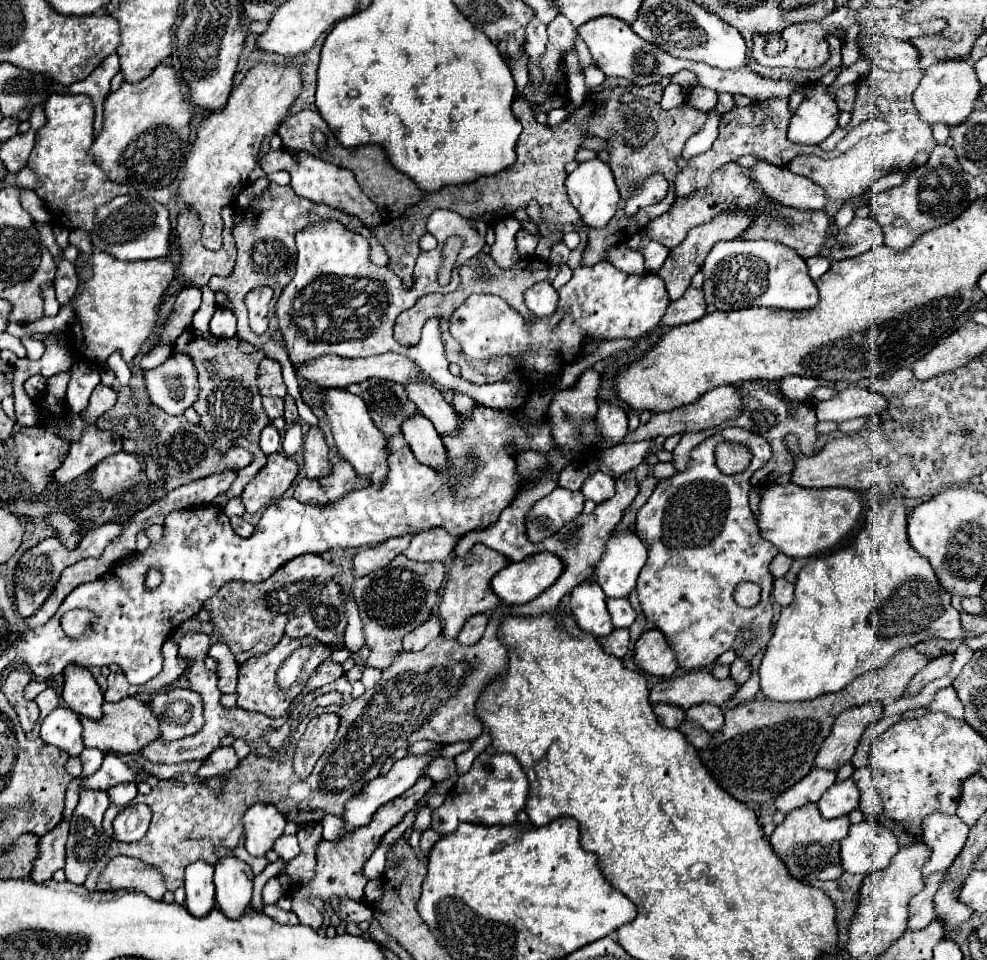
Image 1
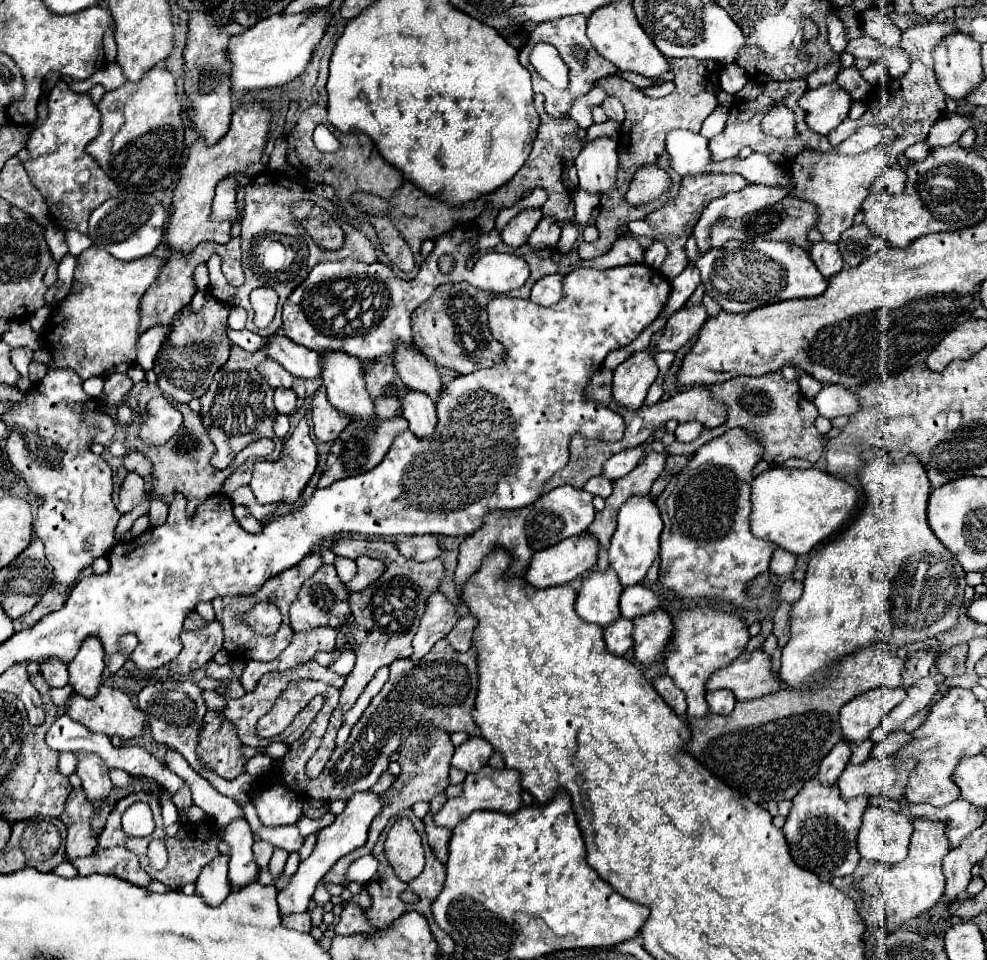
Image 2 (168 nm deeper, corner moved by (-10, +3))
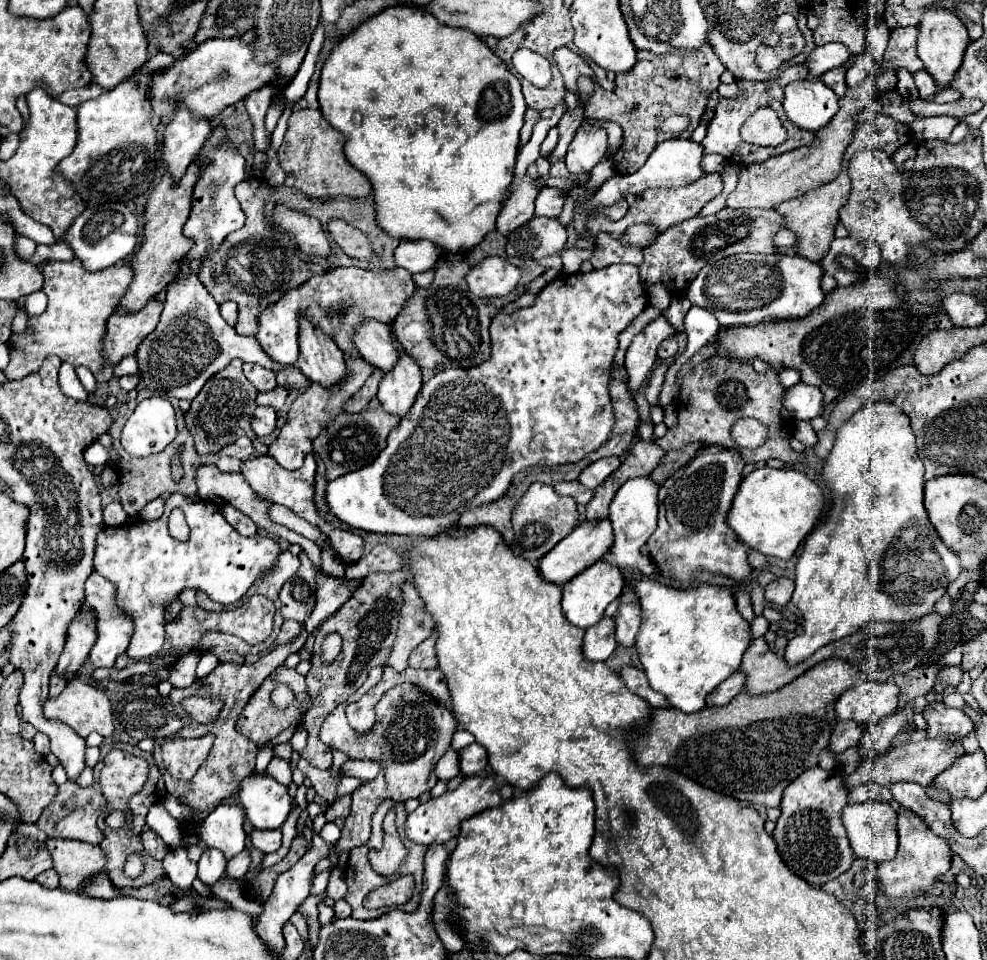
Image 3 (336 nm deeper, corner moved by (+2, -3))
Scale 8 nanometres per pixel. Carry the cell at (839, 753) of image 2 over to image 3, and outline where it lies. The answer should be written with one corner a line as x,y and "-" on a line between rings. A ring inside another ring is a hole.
843,721
843,723
835,725
831,741
829,741
835,755
849,749
849,747
859,745
859,739
861,739
863,731
865,731
865,725
859,725
857,721

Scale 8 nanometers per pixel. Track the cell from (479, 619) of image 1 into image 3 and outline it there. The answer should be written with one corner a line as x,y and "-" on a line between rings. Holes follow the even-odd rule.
433,633
429,639
425,639
425,641
409,655
409,667
423,667
423,669
433,669
433,667
437,667
435,641
437,641
437,635
435,635
435,633

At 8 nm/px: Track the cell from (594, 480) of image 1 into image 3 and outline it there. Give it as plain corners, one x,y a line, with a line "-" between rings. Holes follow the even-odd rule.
561,481
553,489
555,489
555,493
573,497
577,503
589,503
591,497
593,497
593,491
587,489
587,487
583,487
579,481

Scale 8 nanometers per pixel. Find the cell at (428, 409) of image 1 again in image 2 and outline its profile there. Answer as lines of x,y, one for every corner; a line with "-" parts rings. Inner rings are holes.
397,347
395,353
395,369
403,383
407,383
409,389
427,393
435,403
439,401
445,385
439,377
439,371
433,361
429,361
425,355
421,355
415,347

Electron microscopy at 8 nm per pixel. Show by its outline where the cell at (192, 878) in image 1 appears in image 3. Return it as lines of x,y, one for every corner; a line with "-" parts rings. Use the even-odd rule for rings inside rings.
205,849
201,859
199,859
199,879
205,885
213,885
223,873
225,873
227,859
219,849

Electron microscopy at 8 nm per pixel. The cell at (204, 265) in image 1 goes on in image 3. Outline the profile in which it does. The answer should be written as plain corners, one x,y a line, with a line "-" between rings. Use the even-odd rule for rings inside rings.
151,299
139,313
129,313
129,315
113,313
107,321
107,333
103,341
105,361
117,365
123,357
135,355
139,343
159,323
161,309
163,303

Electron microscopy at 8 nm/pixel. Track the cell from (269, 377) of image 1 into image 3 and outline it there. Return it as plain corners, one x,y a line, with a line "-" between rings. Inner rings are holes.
245,363
243,365
243,375
255,385
257,391
271,391
271,389
277,387
277,383
275,383
275,371
263,369
261,365

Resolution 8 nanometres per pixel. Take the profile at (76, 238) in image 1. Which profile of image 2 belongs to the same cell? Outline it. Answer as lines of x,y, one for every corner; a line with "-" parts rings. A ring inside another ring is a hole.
67,231
67,245
69,245
69,253
71,255
79,255
81,251
89,249
93,243
87,235
79,233
79,231

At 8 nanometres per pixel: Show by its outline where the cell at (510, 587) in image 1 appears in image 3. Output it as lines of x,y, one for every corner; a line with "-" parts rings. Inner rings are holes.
581,521
577,525
577,529
567,535
563,541
559,541
539,563
539,571
541,577
545,581
557,583
561,585
563,581
575,577
579,573
579,569
583,571
587,565
593,565
595,561
599,561
603,557
603,553
607,553
607,549
611,549
611,521

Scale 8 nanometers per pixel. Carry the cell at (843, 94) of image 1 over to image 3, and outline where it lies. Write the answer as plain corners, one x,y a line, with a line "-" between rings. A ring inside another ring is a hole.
835,67
827,73
821,75
821,81
825,85
829,85
837,97
843,97
845,95
845,89
847,89
847,83
845,83
845,67

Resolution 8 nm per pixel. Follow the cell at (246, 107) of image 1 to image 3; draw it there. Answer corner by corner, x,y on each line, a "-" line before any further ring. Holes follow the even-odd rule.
199,163
189,165
187,173
181,177
179,183
173,183
169,175
161,179
161,183
153,189
149,195
149,201
145,205
145,225
143,225
143,241
139,243
137,251
133,253
131,259
131,269
133,269
133,281
123,295
123,301
115,307
117,313
133,313
143,307
149,299
153,299
159,291
167,287
167,283
175,277
175,269
179,259
191,249
191,241
181,233
183,225
189,217
191,211
191,193
195,187
195,181
199,177

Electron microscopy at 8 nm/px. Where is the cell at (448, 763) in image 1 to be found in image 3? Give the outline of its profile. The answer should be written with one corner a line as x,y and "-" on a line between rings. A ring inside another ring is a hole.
471,743
461,749
461,771
467,775
479,775
487,767
487,751
479,743

